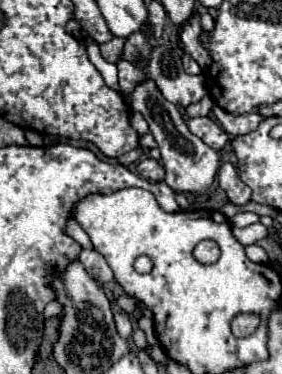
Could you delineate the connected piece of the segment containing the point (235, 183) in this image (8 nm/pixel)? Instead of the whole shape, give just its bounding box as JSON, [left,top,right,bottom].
[219,163,251,205]

